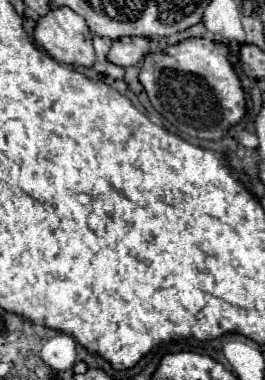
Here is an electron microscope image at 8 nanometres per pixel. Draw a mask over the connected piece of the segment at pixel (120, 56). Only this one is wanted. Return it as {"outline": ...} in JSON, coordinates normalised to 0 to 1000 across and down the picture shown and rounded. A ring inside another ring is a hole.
{"outline":[[[453,97],[423,108],[400,155],[453,176],[498,176],[566,134],[558,103],[543,97]]]}

